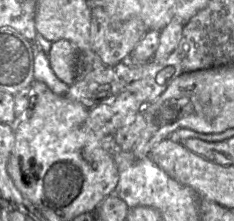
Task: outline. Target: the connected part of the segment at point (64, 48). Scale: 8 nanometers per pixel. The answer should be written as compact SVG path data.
M66 39L51 43L48 53L49 64L59 80L71 85L78 77L78 50Z

